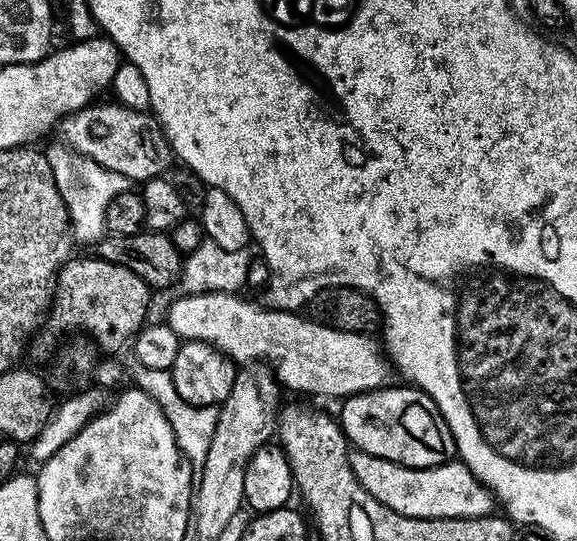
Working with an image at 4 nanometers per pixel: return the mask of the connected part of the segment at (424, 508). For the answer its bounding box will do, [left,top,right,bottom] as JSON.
[351,451,494,520]

